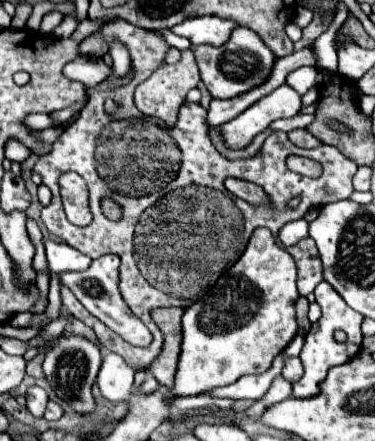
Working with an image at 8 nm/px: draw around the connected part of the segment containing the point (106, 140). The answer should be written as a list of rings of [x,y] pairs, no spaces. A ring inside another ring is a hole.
[[[117,20],[117,22],[111,22],[111,24],[103,26],[101,36],[107,40],[107,44],[111,44],[113,40],[121,40],[123,44],[127,44],[127,48],[131,52],[131,68],[133,68],[135,76],[133,76],[133,80],[127,86],[117,88],[117,90],[107,90],[105,88],[109,80],[105,80],[97,88],[87,88],[87,94],[91,96],[89,104],[79,112],[79,118],[65,128],[61,138],[53,144],[51,154],[45,154],[45,156],[41,156],[37,160],[37,164],[33,166],[33,172],[39,174],[43,178],[43,184],[53,192],[51,204],[47,208],[43,208],[43,212],[41,212],[41,218],[43,218],[45,226],[47,226],[47,230],[51,234],[59,236],[59,238],[89,238],[89,242],[93,242],[93,246],[99,246],[101,250],[109,250],[109,252],[113,252],[113,254],[117,254],[121,258],[119,290],[132,313],[141,319],[150,330],[153,340],[147,348],[137,348],[137,346],[131,346],[131,344],[123,342],[113,330],[105,328],[103,322],[97,322],[97,318],[93,318],[77,302],[73,292],[69,288],[65,288],[65,286],[61,288],[63,306],[69,310],[71,316],[75,316],[77,320],[81,320],[85,326],[89,326],[95,332],[95,336],[97,336],[97,340],[99,340],[99,344],[103,348],[123,356],[125,362],[131,368],[135,368],[135,370],[143,368],[145,370],[149,366],[149,362],[153,362],[159,356],[161,344],[163,344],[161,331],[156,327],[150,316],[150,312],[155,306],[181,306],[181,308],[187,308],[189,304],[199,300],[207,292],[207,288],[215,282],[217,274],[221,274],[227,266],[231,266],[233,262],[239,260],[239,256],[243,254],[243,250],[245,250],[245,246],[247,246],[247,242],[249,242],[249,238],[251,238],[255,228],[267,226],[273,232],[273,236],[279,238],[279,230],[287,222],[303,218],[311,208],[319,208],[321,204],[329,204],[329,202],[335,202],[335,200],[349,198],[349,194],[353,192],[351,180],[353,180],[353,174],[357,172],[357,166],[353,166],[353,162],[349,158],[345,158],[333,146],[325,146],[323,144],[323,146],[317,146],[313,150],[297,148],[295,144],[289,142],[285,132],[273,132],[265,140],[261,152],[255,158],[233,160],[233,162],[227,160],[225,156],[221,156],[215,150],[215,146],[209,140],[209,128],[205,124],[207,110],[201,104],[181,104],[179,114],[177,114],[177,122],[173,126],[167,126],[159,118],[149,118],[149,116],[137,112],[137,106],[133,104],[135,86],[145,82],[151,76],[151,72],[163,64],[165,52],[169,48],[167,42],[157,32],[141,30],[141,28],[137,28],[137,26],[133,26],[133,24],[125,22],[125,20]],[[101,90],[107,90],[105,98],[115,100],[117,110],[113,114],[105,112],[105,106],[103,106],[105,98],[101,98]],[[291,154],[305,156],[305,158],[311,158],[311,160],[321,160],[321,164],[323,164],[321,178],[313,180],[313,178],[305,178],[301,174],[295,174],[295,172],[287,170],[285,160]],[[63,172],[77,172],[89,184],[93,222],[87,228],[73,226],[65,218],[61,196],[59,196],[59,188],[57,188],[57,180],[59,180],[59,176]],[[229,176],[255,182],[257,186],[261,186],[265,190],[269,202],[255,206],[255,204],[243,202],[241,198],[233,196],[223,186],[223,180],[229,178]],[[295,196],[301,198],[301,204],[297,208],[289,208],[289,200],[295,198]],[[101,198],[113,198],[113,202],[117,202],[121,206],[123,214],[121,214],[121,218],[117,222],[113,222],[113,220],[103,216]]]

